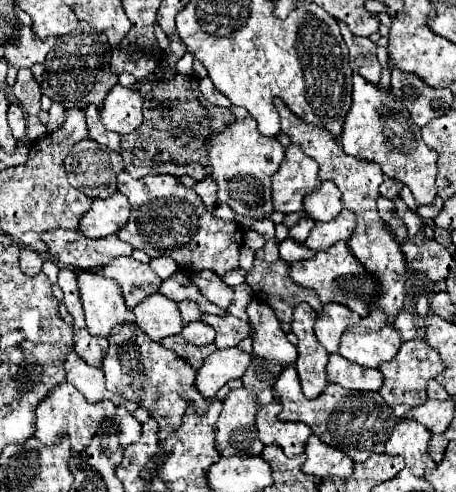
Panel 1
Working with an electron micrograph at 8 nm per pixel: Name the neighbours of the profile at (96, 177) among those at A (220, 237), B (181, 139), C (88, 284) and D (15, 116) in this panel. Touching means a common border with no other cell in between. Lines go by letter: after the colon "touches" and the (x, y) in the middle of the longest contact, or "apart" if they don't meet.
A: touches (117, 181)
B: touches (122, 160)
C: apart
D: apart

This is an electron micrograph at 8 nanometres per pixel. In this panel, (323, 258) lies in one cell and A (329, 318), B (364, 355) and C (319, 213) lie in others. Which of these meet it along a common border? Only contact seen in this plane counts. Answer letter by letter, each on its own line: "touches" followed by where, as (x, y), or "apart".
A: touches (345, 306)
B: touches (368, 314)
C: apart

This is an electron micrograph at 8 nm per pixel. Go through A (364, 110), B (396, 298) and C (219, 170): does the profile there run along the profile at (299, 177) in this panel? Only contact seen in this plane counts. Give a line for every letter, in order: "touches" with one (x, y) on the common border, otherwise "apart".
A: apart
B: touches (309, 157)
C: touches (271, 182)

